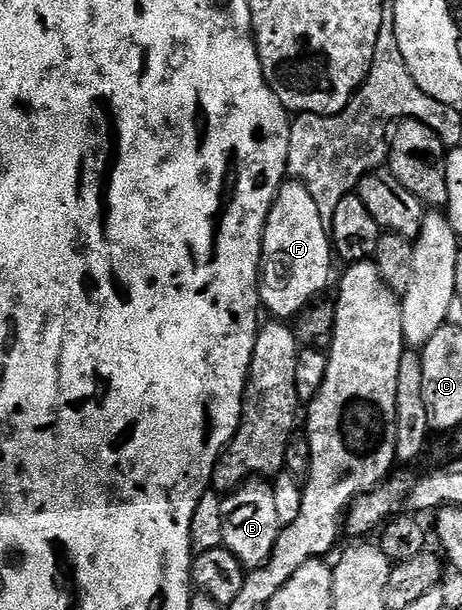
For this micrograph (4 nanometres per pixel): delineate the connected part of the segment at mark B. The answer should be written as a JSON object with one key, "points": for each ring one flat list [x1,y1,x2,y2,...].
{"points":[[251,479,239,485,223,500,223,546,239,560,246,571,266,564,276,547,280,526,276,515,273,484,266,479]]}

